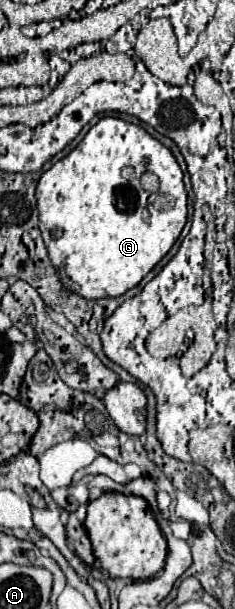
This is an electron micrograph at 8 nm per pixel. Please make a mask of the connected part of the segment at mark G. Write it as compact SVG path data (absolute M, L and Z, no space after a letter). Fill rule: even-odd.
M116 117L100 119L70 155L44 171L36 187L42 239L54 269L64 281L64 287L82 299L120 297L128 289L136 287L170 251L186 225L188 193L183 177L182 169L170 149L146 133L140 125L126 123ZM146 171L154 173L160 181L156 193L142 189L140 179Z

